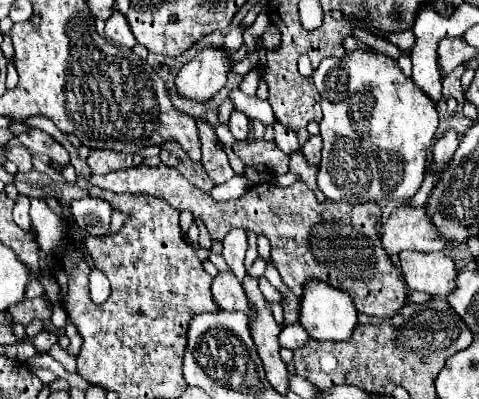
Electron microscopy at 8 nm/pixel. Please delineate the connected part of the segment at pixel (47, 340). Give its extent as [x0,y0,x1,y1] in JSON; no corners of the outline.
[31,330,57,352]

